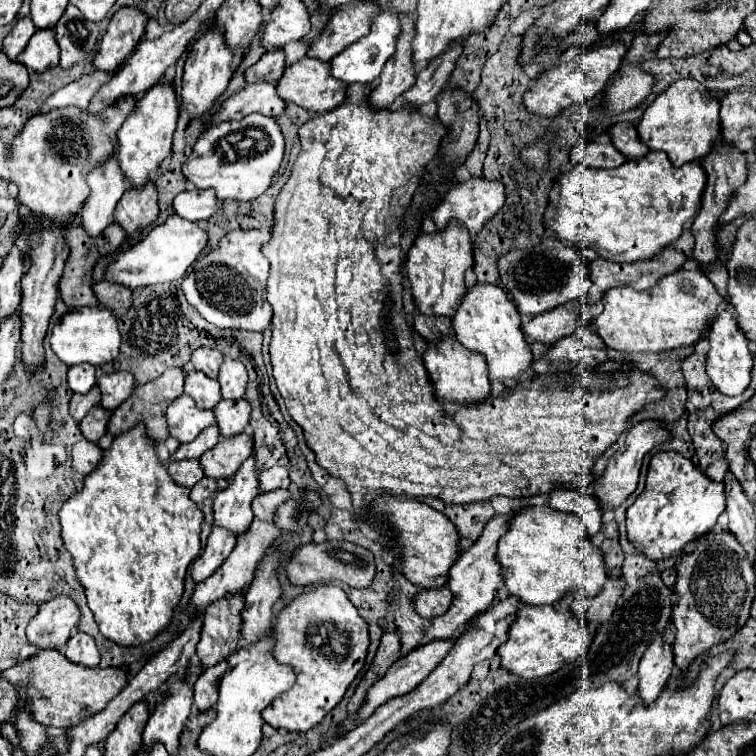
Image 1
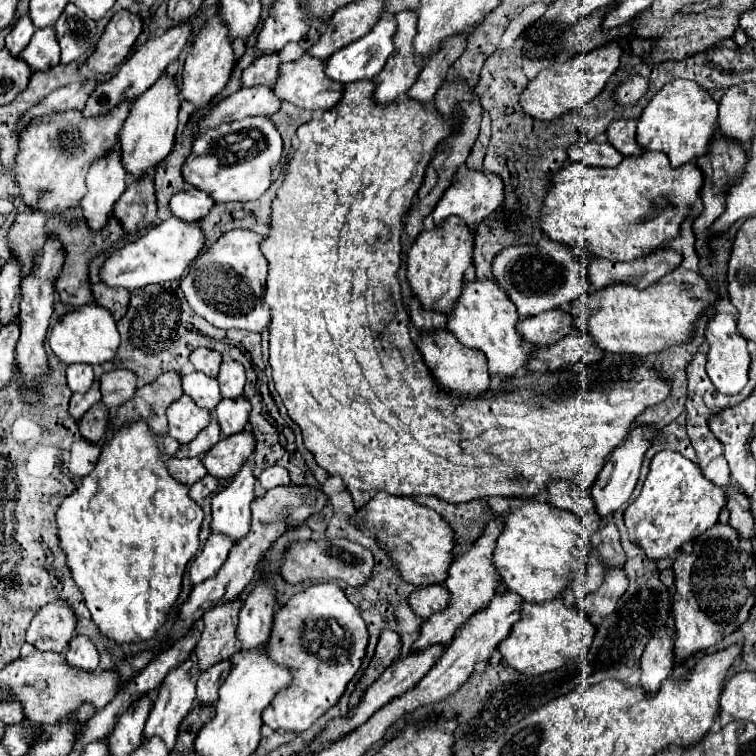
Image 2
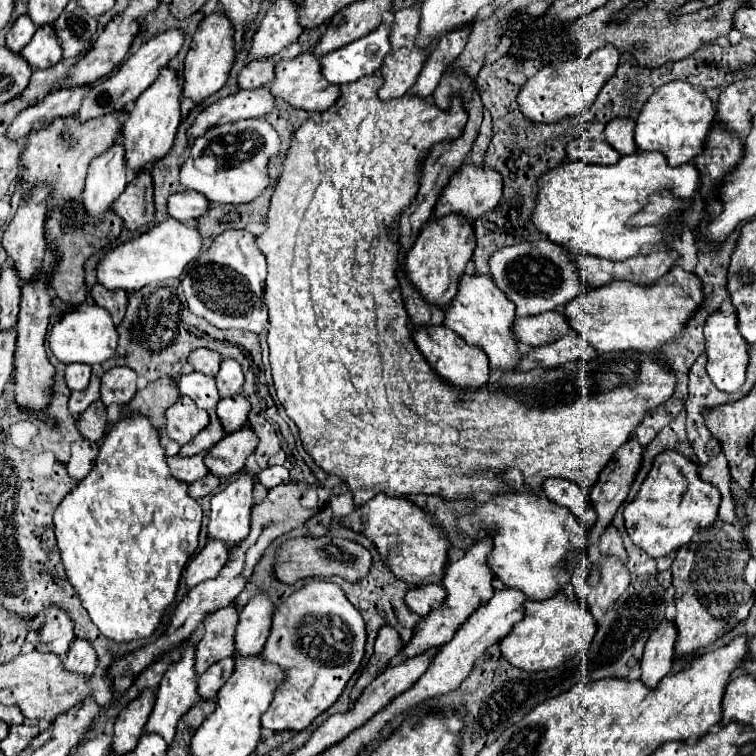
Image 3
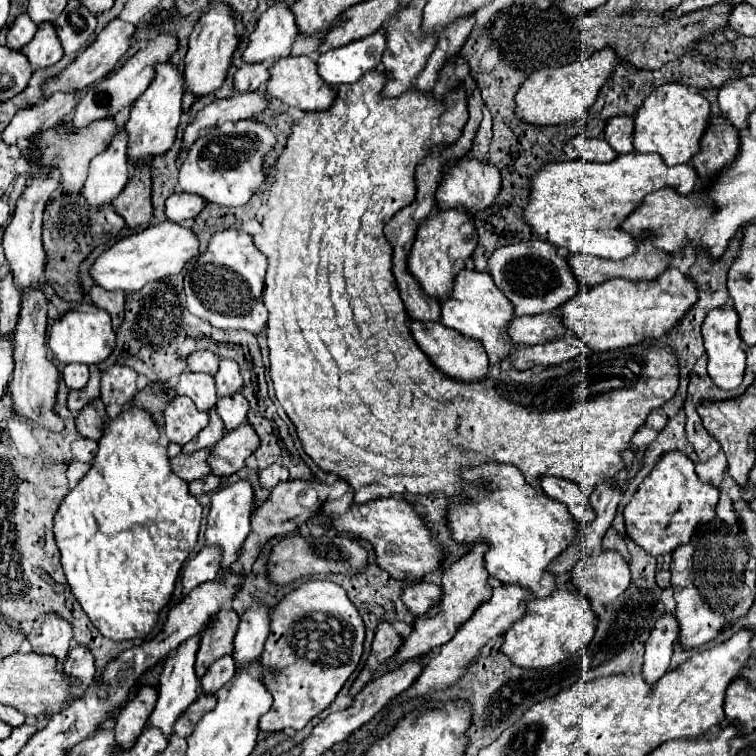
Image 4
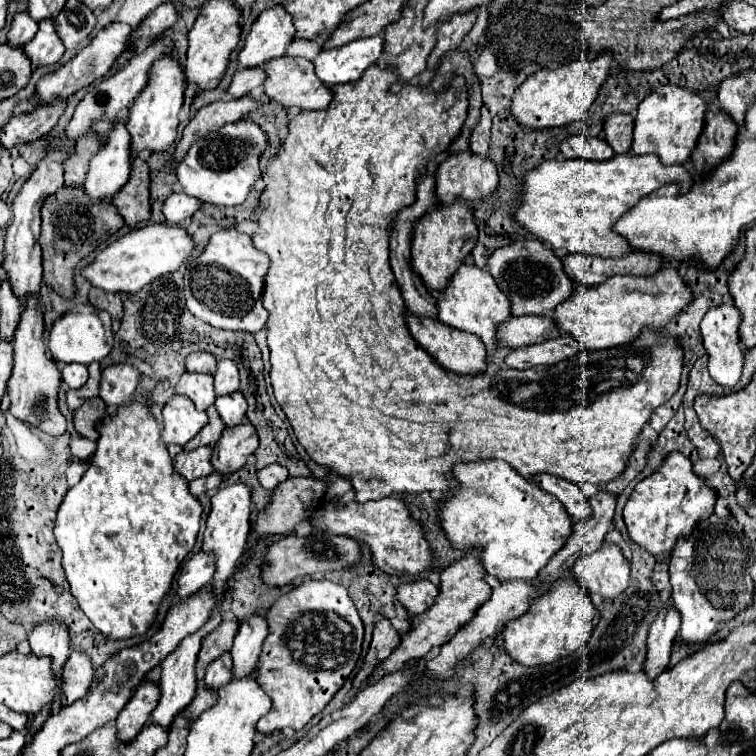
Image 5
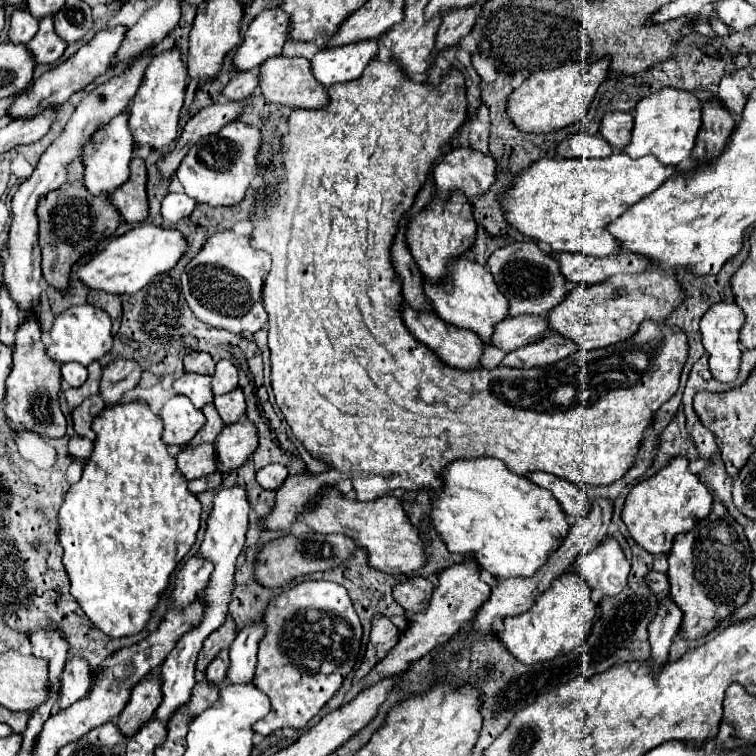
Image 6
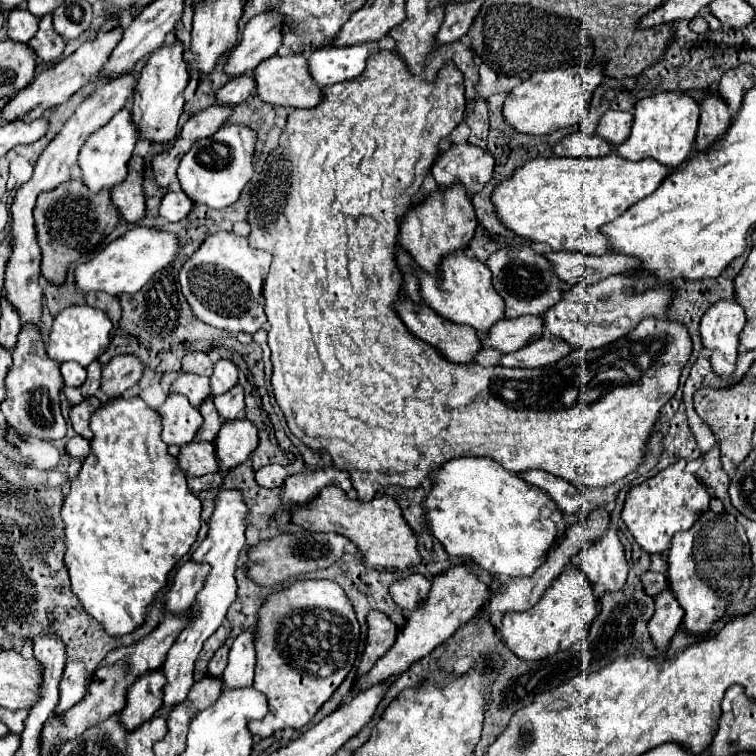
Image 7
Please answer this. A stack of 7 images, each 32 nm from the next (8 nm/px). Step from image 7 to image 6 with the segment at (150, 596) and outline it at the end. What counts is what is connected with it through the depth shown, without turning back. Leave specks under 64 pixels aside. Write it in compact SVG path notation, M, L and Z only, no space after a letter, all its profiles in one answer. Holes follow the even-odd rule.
M138 400L138 402L128 402L128 404L118 404L114 408L106 408L106 412L102 412L102 416L96 416L94 432L98 434L96 440L94 440L94 452L88 458L86 466L84 466L80 482L70 486L70 490L64 496L64 504L60 506L60 512L58 512L58 540L64 548L64 568L66 568L66 574L70 578L70 584L72 584L70 594L78 600L80 608L86 612L86 616L90 618L90 622L96 628L100 628L110 638L124 638L124 636L132 636L132 634L142 632L146 628L146 624L150 622L152 610L156 608L160 596L168 588L172 572L176 570L178 562L190 552L192 544L196 542L196 532L200 528L202 506L200 506L198 498L194 494L190 494L186 478L176 468L176 460L166 452L166 444L160 438L162 420L150 410L150 406L146 402Z

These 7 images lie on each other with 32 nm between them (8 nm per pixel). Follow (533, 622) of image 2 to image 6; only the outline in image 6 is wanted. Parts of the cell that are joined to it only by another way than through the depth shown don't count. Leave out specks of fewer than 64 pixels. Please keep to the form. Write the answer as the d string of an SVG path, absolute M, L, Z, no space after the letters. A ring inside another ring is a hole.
M608 536L596 550L578 556L576 570L592 590L600 588L604 596L616 596L628 584L630 562L626 560L620 544ZM570 570L568 574L554 580L554 584L544 594L540 594L528 612L506 618L500 638L510 654L522 664L550 662L558 654L568 652L568 648L576 650L590 636L594 616L596 606L590 600L590 588L586 588L586 582L582 576L578 576L578 572Z

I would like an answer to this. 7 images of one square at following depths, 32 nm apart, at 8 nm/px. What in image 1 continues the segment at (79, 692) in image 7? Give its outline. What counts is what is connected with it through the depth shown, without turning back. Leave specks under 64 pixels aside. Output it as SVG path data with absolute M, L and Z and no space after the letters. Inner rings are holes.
M74 630L72 636L66 642L66 658L74 660L84 666L98 666L100 662L100 650L90 634L84 634L80 630Z

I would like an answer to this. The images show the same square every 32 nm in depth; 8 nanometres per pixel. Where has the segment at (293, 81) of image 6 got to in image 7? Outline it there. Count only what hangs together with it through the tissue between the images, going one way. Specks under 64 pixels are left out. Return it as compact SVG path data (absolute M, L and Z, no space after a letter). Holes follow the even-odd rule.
M272 56L256 68L254 78L258 96L268 104L288 108L316 108L318 104L322 104L324 92L318 84L314 84L314 80L310 80L308 60L304 56Z

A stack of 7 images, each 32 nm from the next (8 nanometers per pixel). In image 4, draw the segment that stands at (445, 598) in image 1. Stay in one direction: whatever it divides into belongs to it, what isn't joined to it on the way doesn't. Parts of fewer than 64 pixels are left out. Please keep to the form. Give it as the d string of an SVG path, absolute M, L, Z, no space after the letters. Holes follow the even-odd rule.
M430 582L412 584L402 592L402 602L414 616L424 616L440 600L442 600L442 588Z

